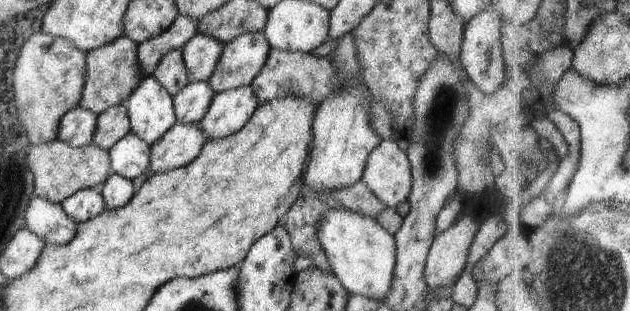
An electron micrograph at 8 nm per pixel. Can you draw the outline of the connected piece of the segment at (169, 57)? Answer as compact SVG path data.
M172 50L162 56L153 76L168 91L170 96L178 94L188 82L188 72L184 66L181 50Z

